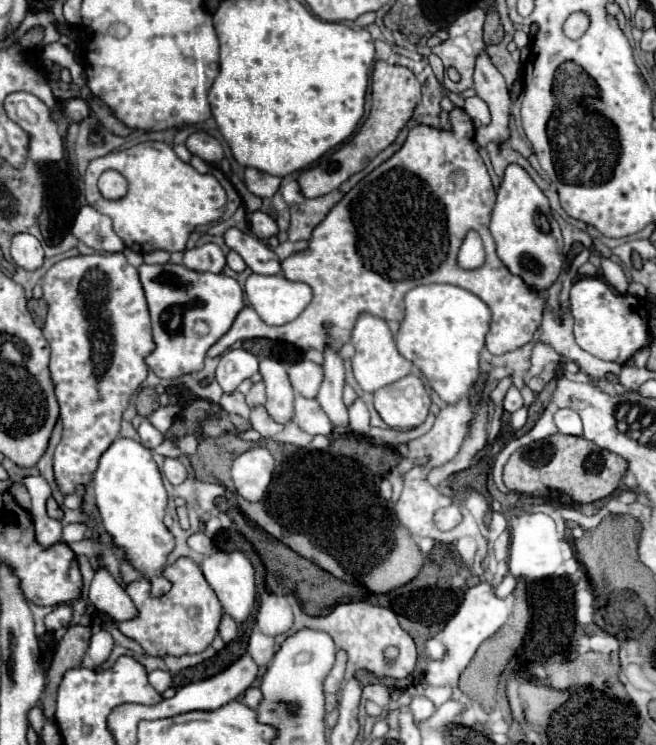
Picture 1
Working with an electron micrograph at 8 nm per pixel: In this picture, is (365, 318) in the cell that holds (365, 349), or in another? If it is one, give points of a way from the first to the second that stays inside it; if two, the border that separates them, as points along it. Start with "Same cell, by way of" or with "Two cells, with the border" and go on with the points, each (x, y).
Same cell, by way of (362, 334)

